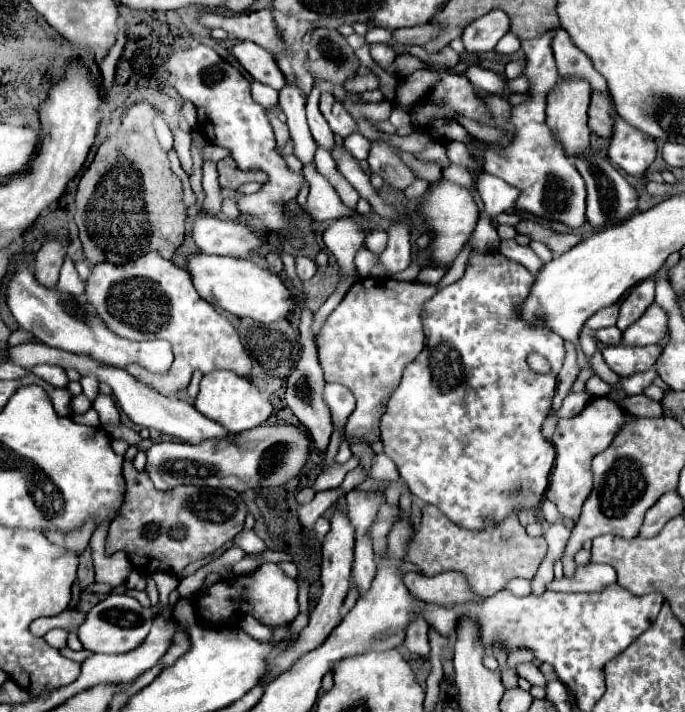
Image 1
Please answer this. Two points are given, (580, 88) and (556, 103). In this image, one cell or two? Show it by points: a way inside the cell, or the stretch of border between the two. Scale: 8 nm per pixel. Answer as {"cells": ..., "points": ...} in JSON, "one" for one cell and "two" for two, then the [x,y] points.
{"cells":"one","points":[[568,97]]}

